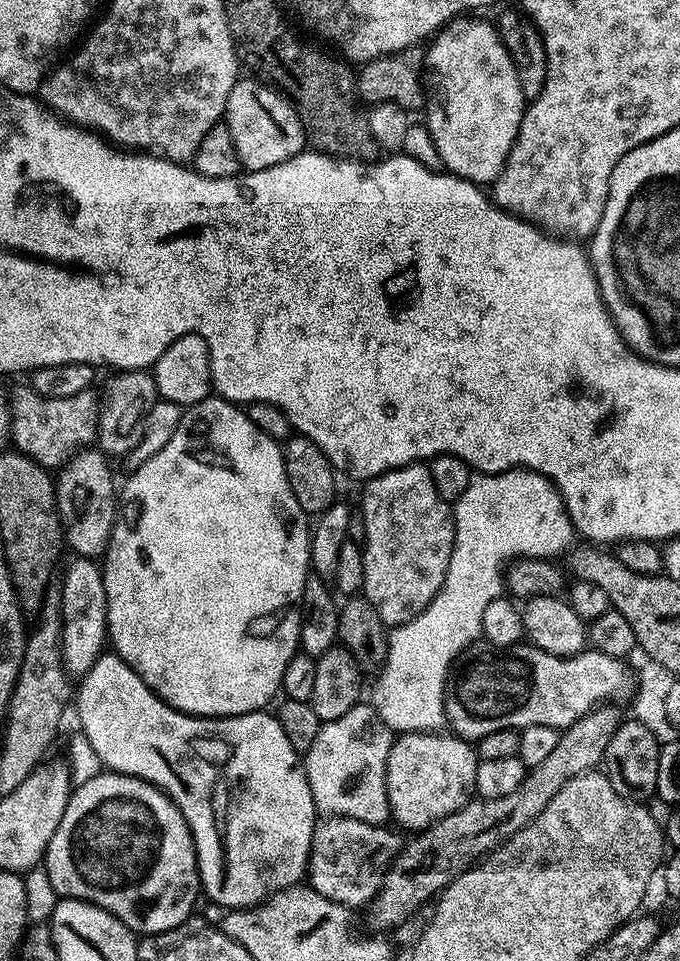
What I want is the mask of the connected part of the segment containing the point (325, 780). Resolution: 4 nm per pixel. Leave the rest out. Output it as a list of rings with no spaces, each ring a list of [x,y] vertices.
[[[361,702],[346,710],[342,718],[323,721],[318,738],[314,738],[314,746],[310,746],[302,760],[317,809],[335,816],[349,816],[359,822],[383,825],[390,816],[387,758],[393,741],[392,729],[382,722],[368,702]]]

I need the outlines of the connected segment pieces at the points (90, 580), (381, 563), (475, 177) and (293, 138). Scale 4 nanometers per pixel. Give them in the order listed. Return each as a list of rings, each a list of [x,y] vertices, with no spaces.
[[[76,558],[64,572],[60,595],[60,663],[69,677],[83,678],[105,651],[108,603],[101,565],[92,558]]]
[[[424,462],[407,464],[367,481],[364,492],[364,529],[366,538],[362,542],[364,554],[363,595],[373,604],[385,626],[404,624],[412,620],[438,594],[446,578],[452,544],[456,541],[454,512],[450,504],[439,496],[432,480],[429,465]]]
[[[457,18],[448,21],[431,37],[434,63],[432,128],[428,131],[442,158],[445,169],[477,186],[488,186],[504,168],[506,158],[516,141],[526,107],[526,89],[518,86],[518,74],[506,46],[501,29],[484,20]]]
[[[237,79],[236,85],[230,90],[222,120],[230,130],[234,150],[238,150],[241,169],[257,172],[300,155],[305,151],[306,141],[296,109],[275,88],[259,79],[251,79]]]

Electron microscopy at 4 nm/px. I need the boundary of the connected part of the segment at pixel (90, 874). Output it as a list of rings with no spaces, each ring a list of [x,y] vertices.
[[[100,770],[97,776],[90,777],[85,784],[77,783],[75,785],[69,798],[69,804],[62,815],[62,820],[58,824],[58,828],[54,830],[48,849],[44,853],[42,868],[48,873],[48,880],[54,886],[57,897],[69,900],[85,900],[88,904],[97,904],[102,910],[106,910],[112,916],[117,916],[127,928],[131,928],[136,934],[155,934],[171,928],[179,928],[183,920],[187,920],[193,915],[194,909],[192,907],[196,904],[196,895],[199,897],[202,892],[196,841],[192,829],[188,826],[188,819],[180,812],[176,801],[163,788],[157,787],[150,781],[143,780],[138,776],[128,776],[125,772]]]

